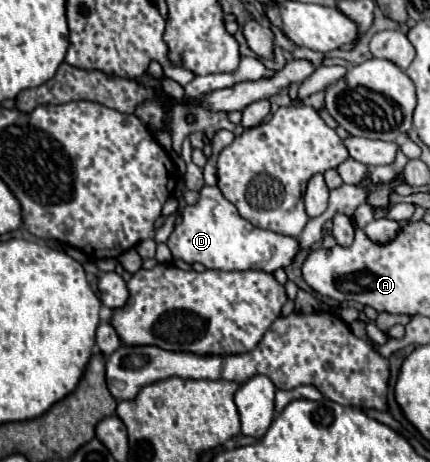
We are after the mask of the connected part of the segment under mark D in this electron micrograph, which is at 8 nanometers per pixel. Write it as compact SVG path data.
M204 185L198 203L186 205L182 209L182 223L174 227L166 245L176 259L182 259L186 263L202 263L206 269L220 271L260 269L274 273L276 269L286 269L288 265L292 265L300 251L300 239L258 229L242 219L238 209L234 209L234 205L230 205L230 201L222 197L222 191L216 185Z

